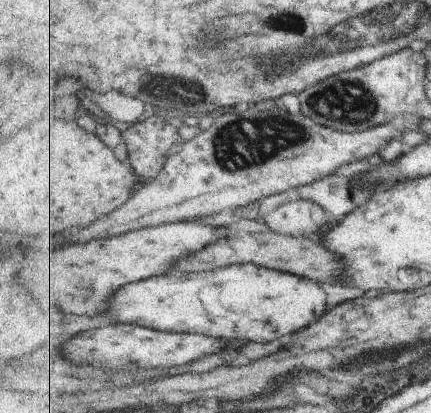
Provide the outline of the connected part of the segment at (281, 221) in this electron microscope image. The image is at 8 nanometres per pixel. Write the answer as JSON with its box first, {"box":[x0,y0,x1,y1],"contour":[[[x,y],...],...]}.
{"box":[266,198,327,236],"contour":[[[300,198],[285,202],[266,216],[266,225],[285,236],[315,234],[327,220],[325,211],[311,200]]]}

